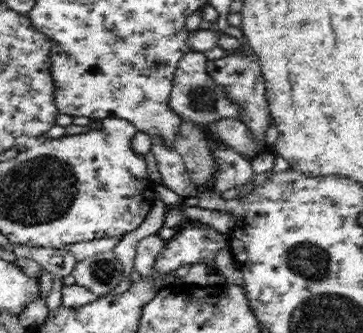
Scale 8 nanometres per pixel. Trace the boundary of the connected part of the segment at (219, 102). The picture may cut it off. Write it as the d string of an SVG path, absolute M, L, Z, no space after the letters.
M190 49L181 56L174 73L172 90L169 95L169 108L185 122L193 122L207 128L215 121L222 119L239 120L246 123L243 108L229 95L223 85L208 72L208 61L205 51Z

